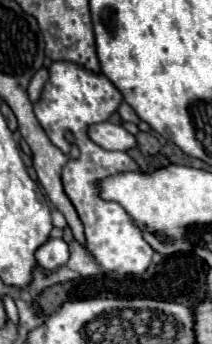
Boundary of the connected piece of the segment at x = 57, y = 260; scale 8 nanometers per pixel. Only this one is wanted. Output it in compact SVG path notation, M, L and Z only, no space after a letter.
M48 237L44 245L40 245L36 249L36 263L48 271L52 269L58 269L62 265L66 265L68 261L68 245L64 243L64 239L54 239L54 237Z

